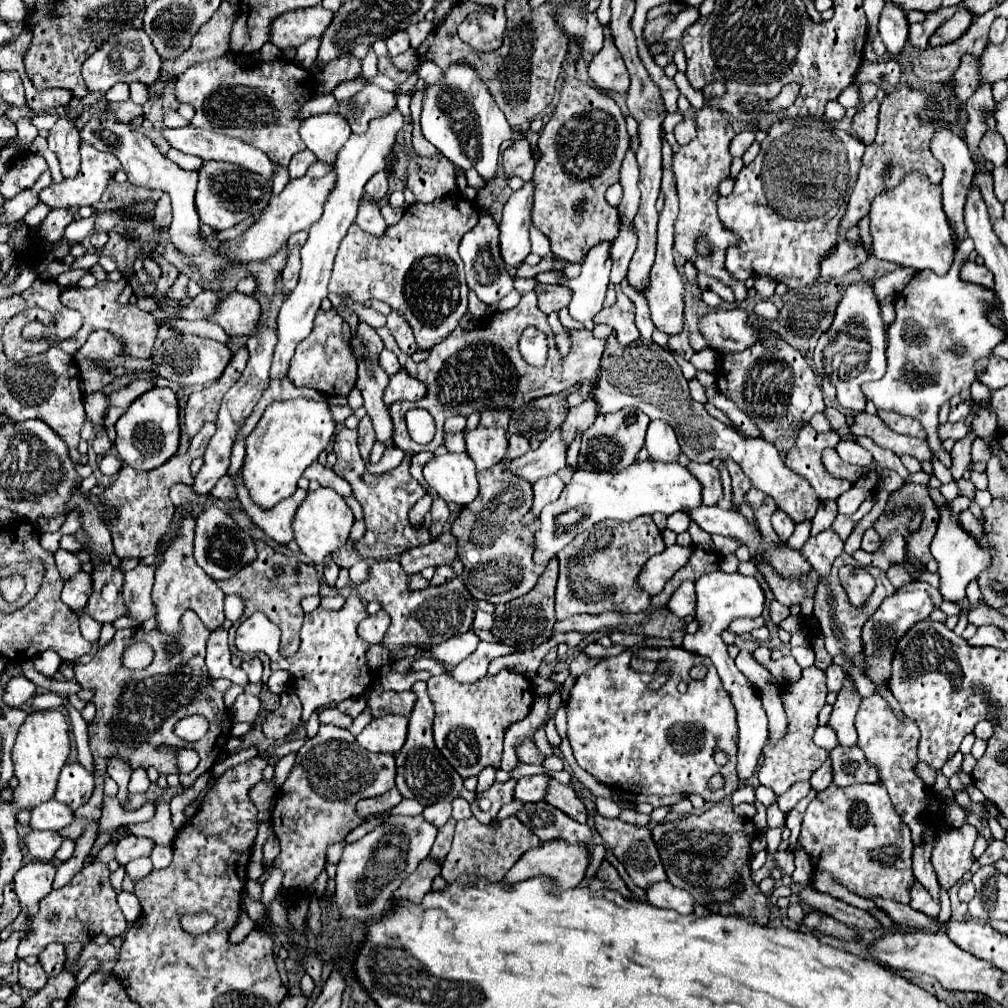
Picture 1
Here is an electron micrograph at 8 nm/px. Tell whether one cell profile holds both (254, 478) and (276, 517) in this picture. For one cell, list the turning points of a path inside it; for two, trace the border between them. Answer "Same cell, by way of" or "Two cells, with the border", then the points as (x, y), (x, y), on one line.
Two cells, with the border (240, 473), (241, 478), (244, 479), (244, 487), (248, 490), (248, 495), (251, 495), (252, 501), (259, 508), (270, 510), (281, 500), (288, 498)

